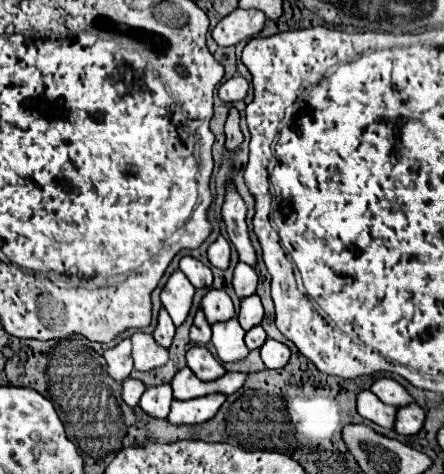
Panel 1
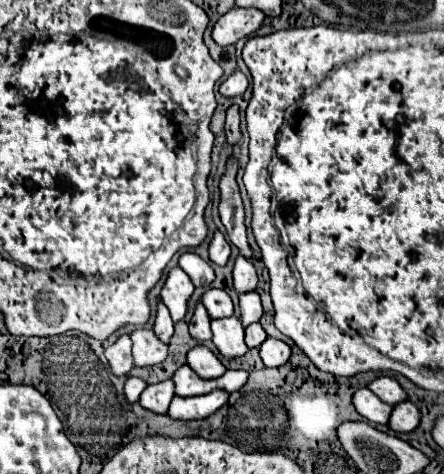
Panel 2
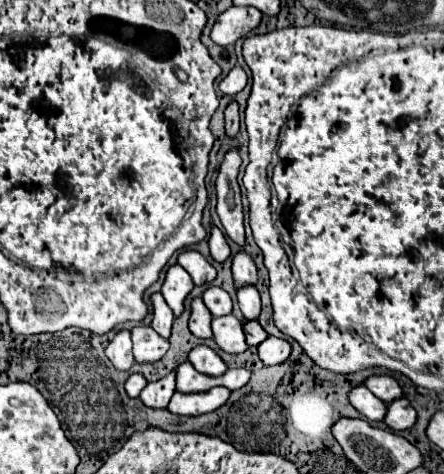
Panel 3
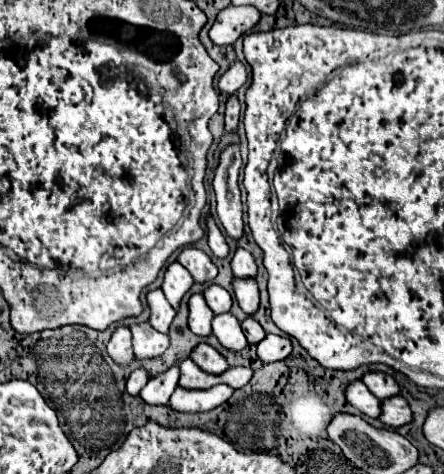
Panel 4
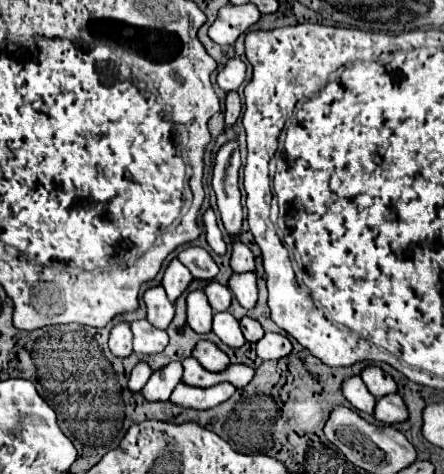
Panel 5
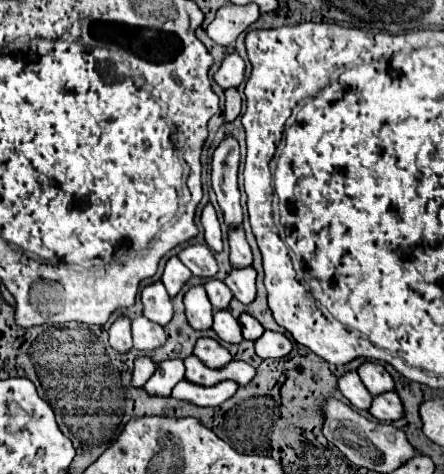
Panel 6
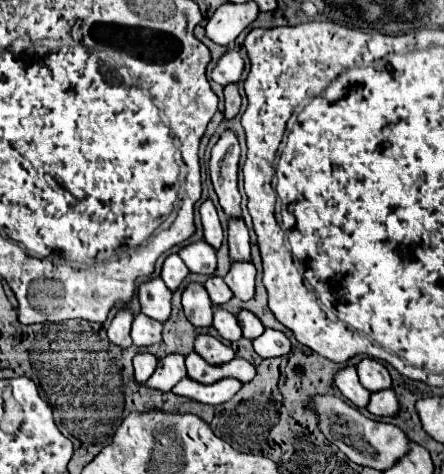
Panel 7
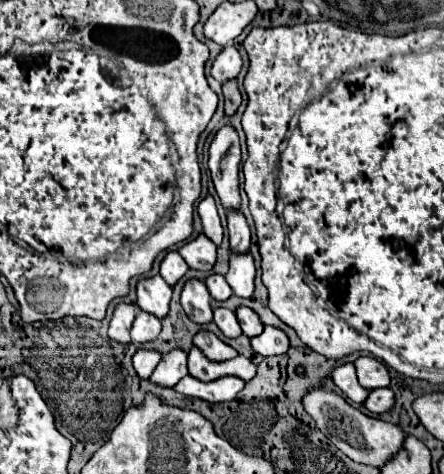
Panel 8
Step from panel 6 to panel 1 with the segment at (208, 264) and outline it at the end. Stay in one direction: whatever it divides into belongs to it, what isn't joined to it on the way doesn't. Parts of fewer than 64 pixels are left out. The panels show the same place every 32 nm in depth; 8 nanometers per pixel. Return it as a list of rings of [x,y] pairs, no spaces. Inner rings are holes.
[[[184,256],[180,260],[180,270],[186,274],[186,278],[192,282],[192,286],[196,288],[210,288],[212,286],[212,270],[208,266],[204,266],[200,260],[192,258],[192,256]]]

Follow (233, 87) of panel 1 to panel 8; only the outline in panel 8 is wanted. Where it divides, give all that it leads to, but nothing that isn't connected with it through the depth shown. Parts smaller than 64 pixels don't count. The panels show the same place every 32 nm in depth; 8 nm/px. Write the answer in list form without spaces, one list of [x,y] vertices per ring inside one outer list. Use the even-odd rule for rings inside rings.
[[[226,46],[220,56],[214,60],[212,64],[212,78],[218,80],[220,84],[228,82],[228,80],[234,80],[238,78],[242,70],[242,58],[240,58],[240,52],[236,50],[236,46]]]

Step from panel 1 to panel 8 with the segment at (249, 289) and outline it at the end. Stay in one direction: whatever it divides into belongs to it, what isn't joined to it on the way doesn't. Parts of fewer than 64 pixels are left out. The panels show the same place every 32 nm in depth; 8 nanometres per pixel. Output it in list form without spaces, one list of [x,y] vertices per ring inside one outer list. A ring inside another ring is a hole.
[[[228,212],[228,232],[230,232],[230,252],[244,254],[250,250],[250,228],[242,212]]]

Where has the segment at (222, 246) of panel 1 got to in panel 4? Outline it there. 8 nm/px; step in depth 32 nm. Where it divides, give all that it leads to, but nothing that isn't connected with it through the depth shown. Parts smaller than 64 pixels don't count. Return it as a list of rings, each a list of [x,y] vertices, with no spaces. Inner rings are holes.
[[[212,216],[208,218],[208,246],[210,246],[210,250],[212,250],[212,254],[216,258],[226,258],[228,252],[230,252],[226,240],[224,240],[222,232],[218,230],[218,226],[216,226],[216,222],[214,222]]]

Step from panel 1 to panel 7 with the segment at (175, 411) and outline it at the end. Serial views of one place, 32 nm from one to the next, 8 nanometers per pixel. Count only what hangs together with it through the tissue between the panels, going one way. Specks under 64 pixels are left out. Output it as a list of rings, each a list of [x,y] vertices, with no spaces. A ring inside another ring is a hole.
[[[182,378],[172,388],[172,392],[176,396],[184,396],[184,398],[200,402],[200,404],[216,406],[216,404],[224,404],[226,400],[230,400],[240,388],[242,388],[242,384],[238,380],[232,380],[232,378],[218,380],[216,384],[210,384],[210,386],[208,384],[196,384],[190,378]]]

